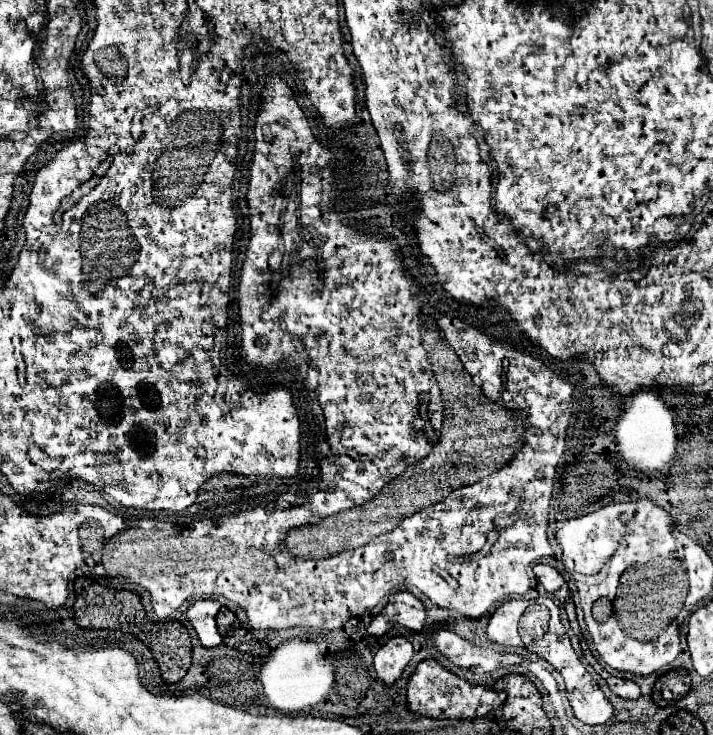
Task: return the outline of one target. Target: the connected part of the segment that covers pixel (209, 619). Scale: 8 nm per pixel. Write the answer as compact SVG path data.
M199 599L185 613L193 629L197 631L203 647L215 647L221 643L221 635L215 623L215 615L219 609L221 609L221 603L217 599Z

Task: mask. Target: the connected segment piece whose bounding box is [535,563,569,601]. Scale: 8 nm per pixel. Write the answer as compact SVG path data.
M539 563L539 565L535 565L535 575L543 583L543 587L549 593L553 593L557 599L561 599L561 601L569 599L569 587L567 587L565 579L561 577L561 573L555 567Z

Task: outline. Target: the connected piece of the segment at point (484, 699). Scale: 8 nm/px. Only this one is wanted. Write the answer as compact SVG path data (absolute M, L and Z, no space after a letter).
M425 659L417 665L415 673L409 679L407 685L407 703L411 711L417 711L427 717L439 717L439 719L473 719L489 713L495 707L501 707L505 703L507 695L495 691L487 685L475 685L469 683L449 669L445 669L435 659Z

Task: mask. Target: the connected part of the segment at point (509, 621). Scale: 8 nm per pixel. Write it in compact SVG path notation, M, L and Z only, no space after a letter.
M511 599L511 601L505 601L501 607L497 607L489 619L487 637L501 645L521 647L521 637L517 633L517 621L527 607L529 607L527 599Z

